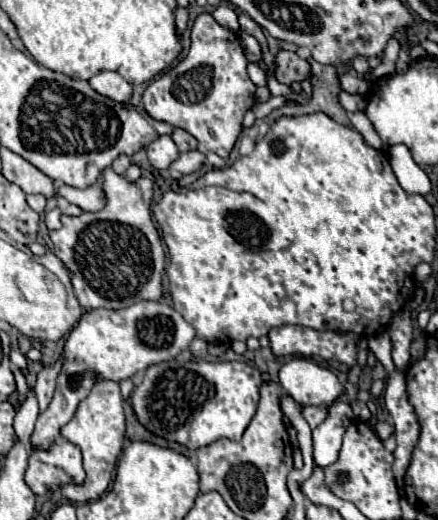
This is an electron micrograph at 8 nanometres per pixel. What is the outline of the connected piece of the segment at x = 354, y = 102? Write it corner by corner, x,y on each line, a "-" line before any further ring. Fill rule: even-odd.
344,90
338,92
338,102
340,102
340,106
342,106
348,114
366,108
366,96
350,96
350,94
346,94

